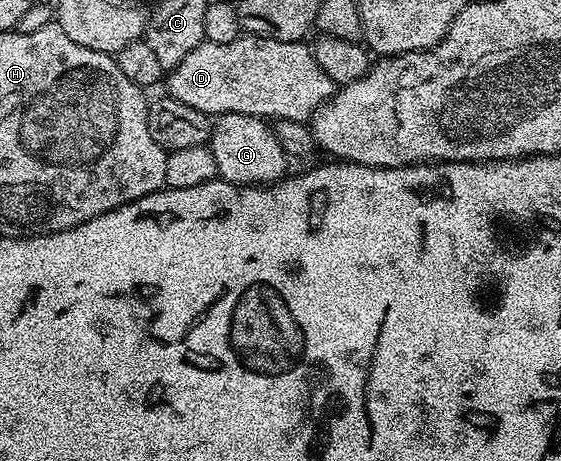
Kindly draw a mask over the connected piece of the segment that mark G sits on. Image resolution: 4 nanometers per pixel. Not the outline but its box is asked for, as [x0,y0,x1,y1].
[210,112,290,186]

